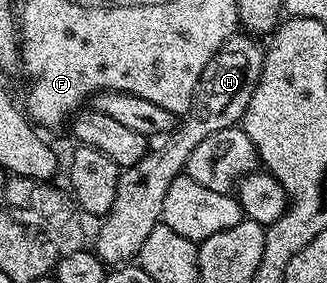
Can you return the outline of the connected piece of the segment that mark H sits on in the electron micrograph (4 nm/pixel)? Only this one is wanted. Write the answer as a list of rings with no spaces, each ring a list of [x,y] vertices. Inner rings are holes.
[[[235,33],[228,41],[224,41],[212,61],[208,61],[198,82],[192,105],[177,130],[163,142],[167,143],[159,151],[147,150],[145,157],[136,161],[136,165],[122,171],[120,185],[116,185],[116,201],[99,222],[102,224],[99,225],[98,236],[92,244],[94,254],[103,263],[126,265],[137,260],[140,245],[144,245],[148,233],[152,233],[152,229],[156,229],[156,225],[162,222],[168,185],[172,185],[172,181],[183,174],[192,149],[196,149],[196,145],[200,145],[200,141],[204,141],[208,133],[241,124],[248,109],[248,101],[252,101],[252,93],[256,93],[256,85],[260,81],[260,73],[266,60],[263,44],[257,42],[261,43],[250,33]]]

